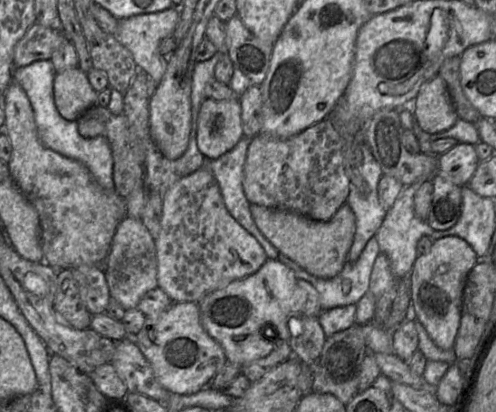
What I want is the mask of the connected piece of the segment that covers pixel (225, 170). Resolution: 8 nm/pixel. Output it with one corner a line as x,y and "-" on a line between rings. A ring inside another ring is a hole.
242,138
230,151
213,161
207,161
219,185
230,215
263,247
268,259
278,259
279,251
257,228
243,189
244,166
250,138

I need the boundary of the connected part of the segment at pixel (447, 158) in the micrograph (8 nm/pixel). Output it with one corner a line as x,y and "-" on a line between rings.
459,142
438,157
439,172
458,186
467,185
480,160
475,145

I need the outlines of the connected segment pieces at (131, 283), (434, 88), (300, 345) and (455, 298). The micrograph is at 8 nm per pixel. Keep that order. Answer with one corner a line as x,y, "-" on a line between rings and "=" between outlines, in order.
125,216
118,224
105,260
104,275
110,297
125,311
135,309
148,291
158,287
155,240
140,218
=
434,76
421,86
415,99
414,118
428,134
446,131
460,119
441,76
=
306,315
292,317
289,329
292,336
288,343
292,348
293,355
311,367
313,372
327,338
318,317
=
446,236
434,240
429,252
418,255
409,273
411,303
416,319
423,325
435,345
443,350
453,348
461,317
462,295
467,276
479,258
467,241
459,236

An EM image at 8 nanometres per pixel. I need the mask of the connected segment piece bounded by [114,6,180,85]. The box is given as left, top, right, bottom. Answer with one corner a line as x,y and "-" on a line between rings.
172,6
160,12
139,14
118,20
115,39
131,52
138,70
146,72
156,85
161,81
167,67
167,57
159,52
159,44
162,39
173,34
179,18
179,8

